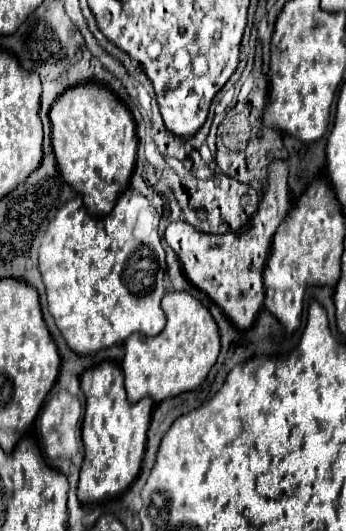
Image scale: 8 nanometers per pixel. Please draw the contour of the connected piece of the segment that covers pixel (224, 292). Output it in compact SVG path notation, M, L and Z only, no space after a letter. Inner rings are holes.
M282 160L282 172L274 176L274 184L266 184L262 216L252 216L250 226L242 232L234 234L204 234L194 230L186 222L172 222L166 228L166 242L178 254L182 270L186 278L196 284L202 292L206 292L226 316L240 328L246 330L254 322L258 310L264 302L264 286L262 286L262 270L270 254L270 244L276 228L282 224L290 210L290 192L288 192L288 164Z

